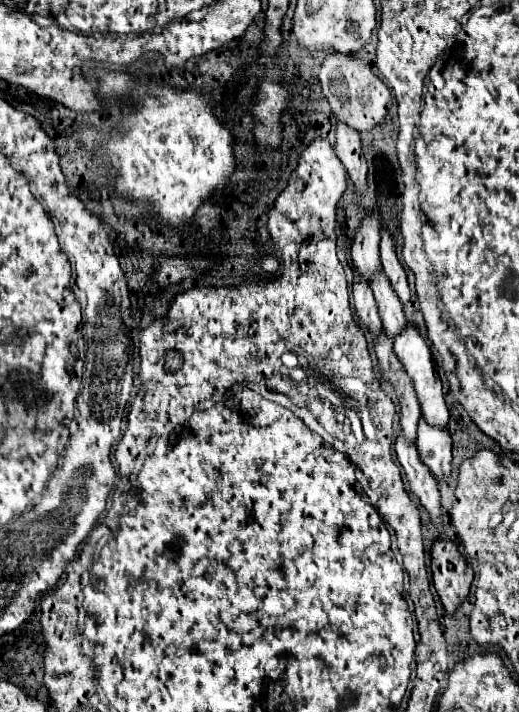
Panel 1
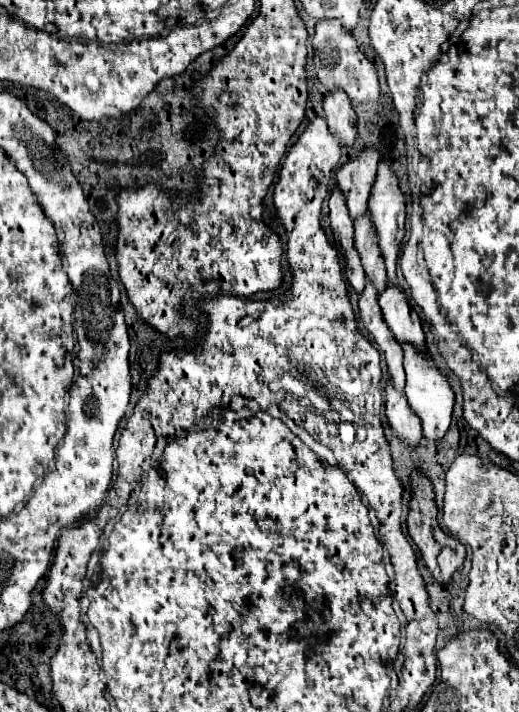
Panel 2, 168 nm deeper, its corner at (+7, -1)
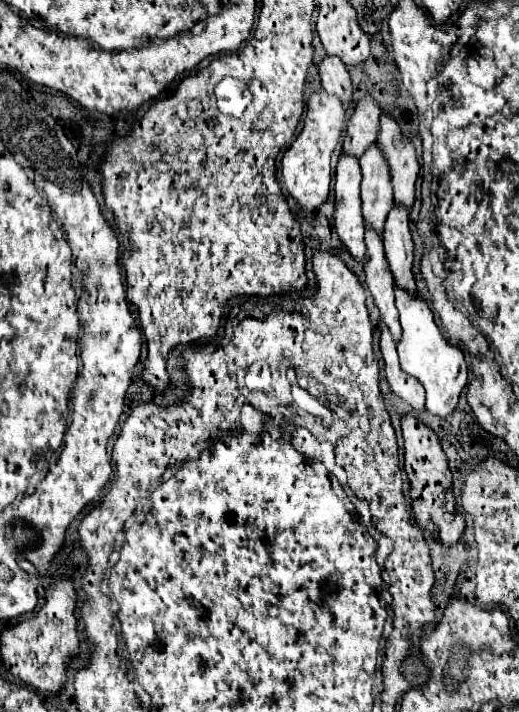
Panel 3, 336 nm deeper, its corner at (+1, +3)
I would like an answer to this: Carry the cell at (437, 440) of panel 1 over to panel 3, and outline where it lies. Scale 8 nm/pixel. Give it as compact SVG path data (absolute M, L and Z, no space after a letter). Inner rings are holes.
M394 283L394 295L396 295L396 307L400 311L400 325L402 325L402 337L398 343L400 365L408 375L416 377L424 385L426 409L434 415L446 417L458 405L458 397L460 397L462 389L466 387L468 367L466 367L464 353L460 347L452 345L440 333L428 303L420 295L416 295L416 299L412 299L412 295L404 295L404 291L400 291L400 287L396 287L396 283Z

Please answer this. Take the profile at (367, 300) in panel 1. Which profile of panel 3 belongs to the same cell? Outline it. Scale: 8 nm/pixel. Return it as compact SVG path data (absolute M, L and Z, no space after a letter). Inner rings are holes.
M340 155L336 165L336 211L334 227L354 259L362 261L366 255L364 245L364 219L360 215L360 163L352 155Z

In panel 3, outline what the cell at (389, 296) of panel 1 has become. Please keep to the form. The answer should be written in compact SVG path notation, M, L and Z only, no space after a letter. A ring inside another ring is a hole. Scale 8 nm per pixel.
M372 143L360 157L362 167L362 213L364 221L376 231L384 233L384 221L392 209L392 181L388 179L388 163L380 155L380 145Z

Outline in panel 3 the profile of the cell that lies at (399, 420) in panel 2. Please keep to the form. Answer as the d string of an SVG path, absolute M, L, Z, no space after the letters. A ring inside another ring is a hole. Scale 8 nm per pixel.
M378 323L380 327L380 351L386 363L386 377L390 383L390 389L402 397L404 401L408 401L408 405L414 407L414 411L424 409L424 387L420 387L418 379L408 377L408 373L402 371L400 361L398 361L398 353L396 353L396 343L388 331L388 327L384 327L384 323Z

